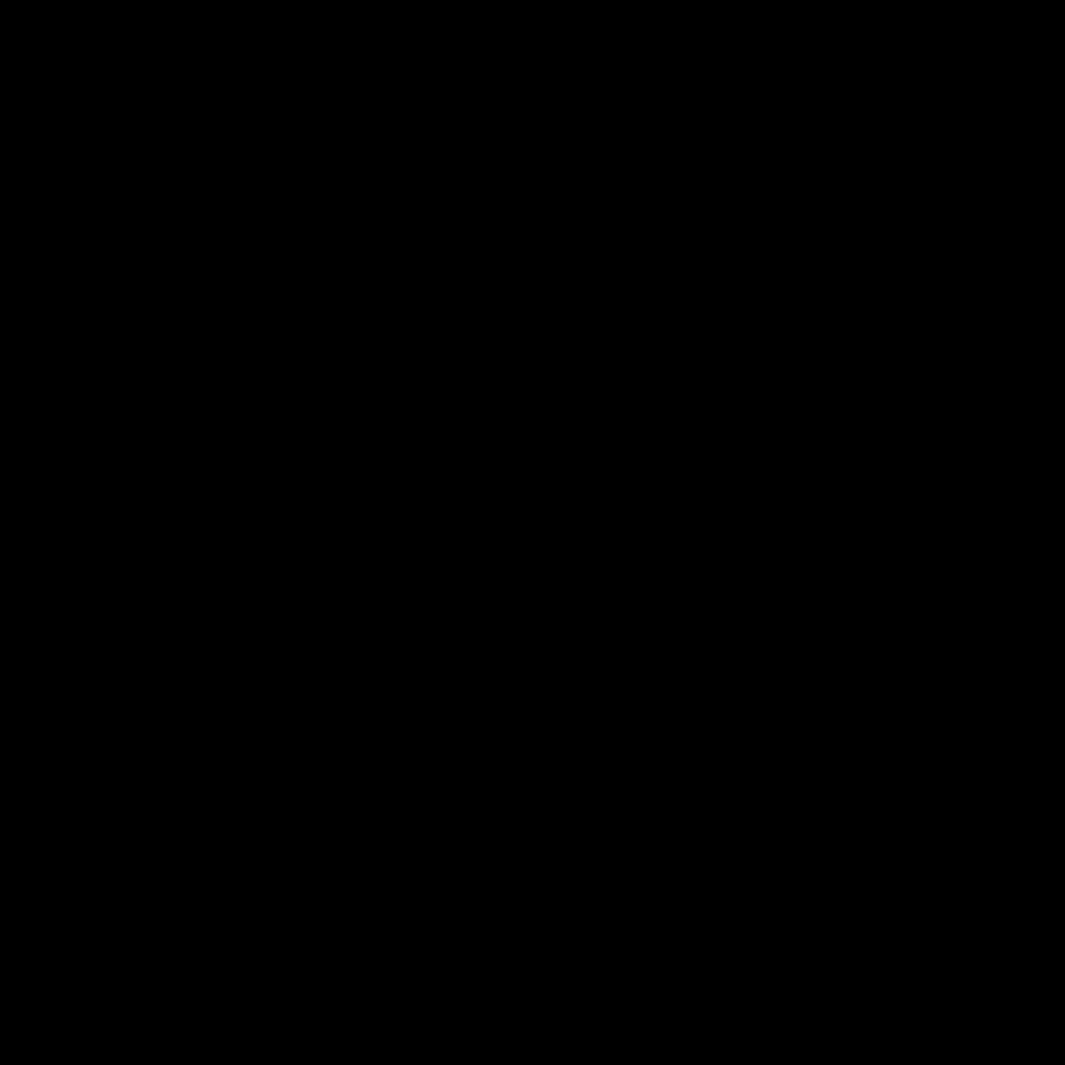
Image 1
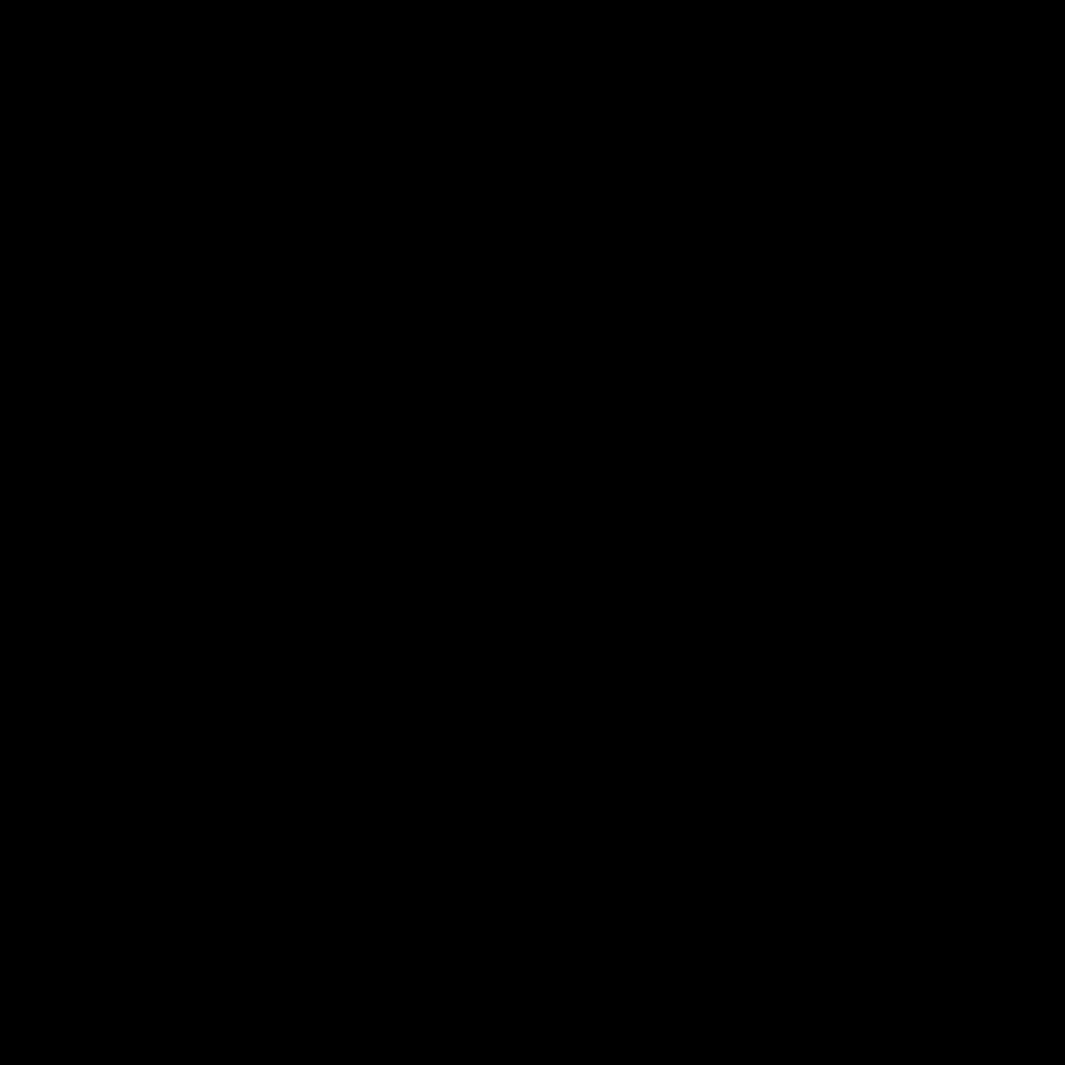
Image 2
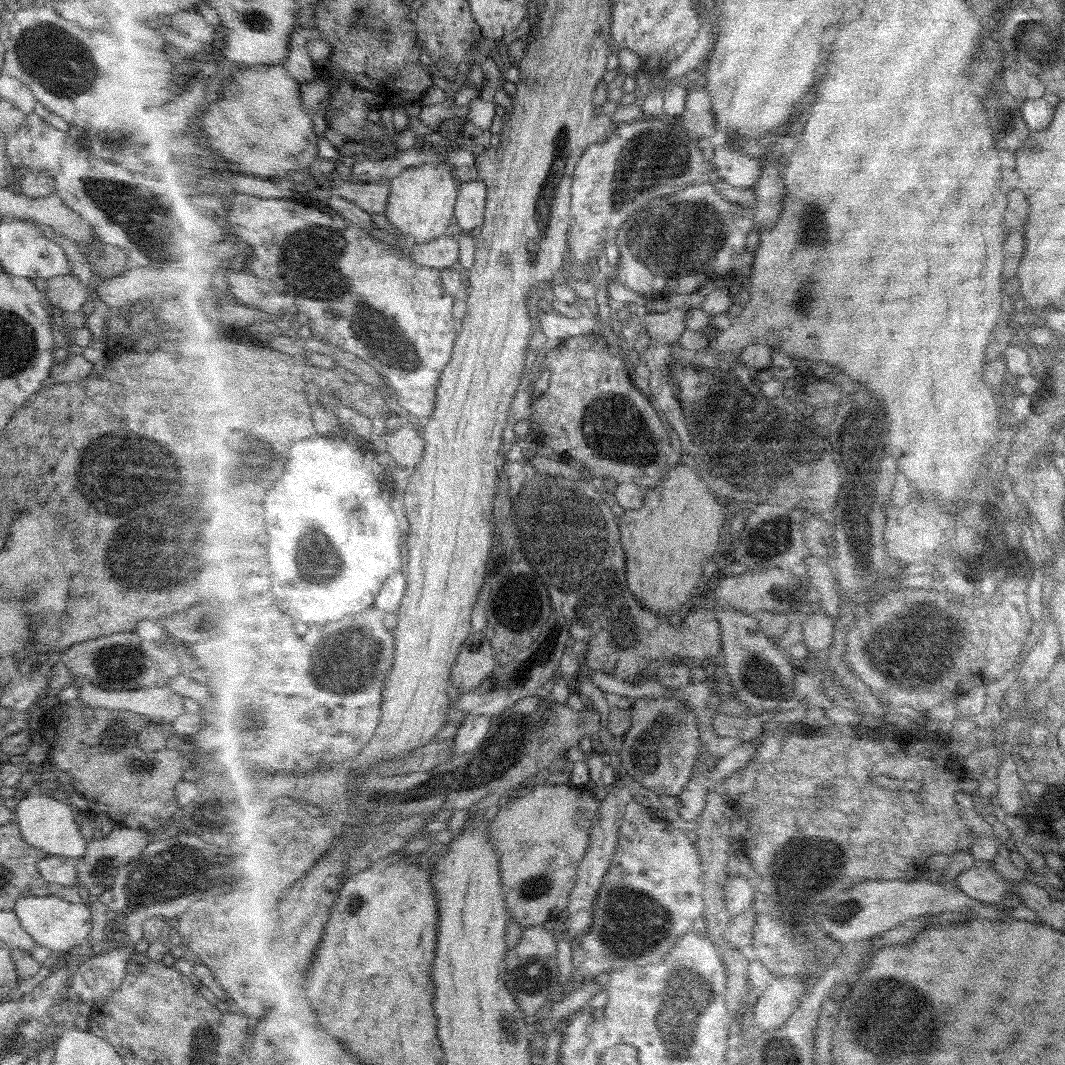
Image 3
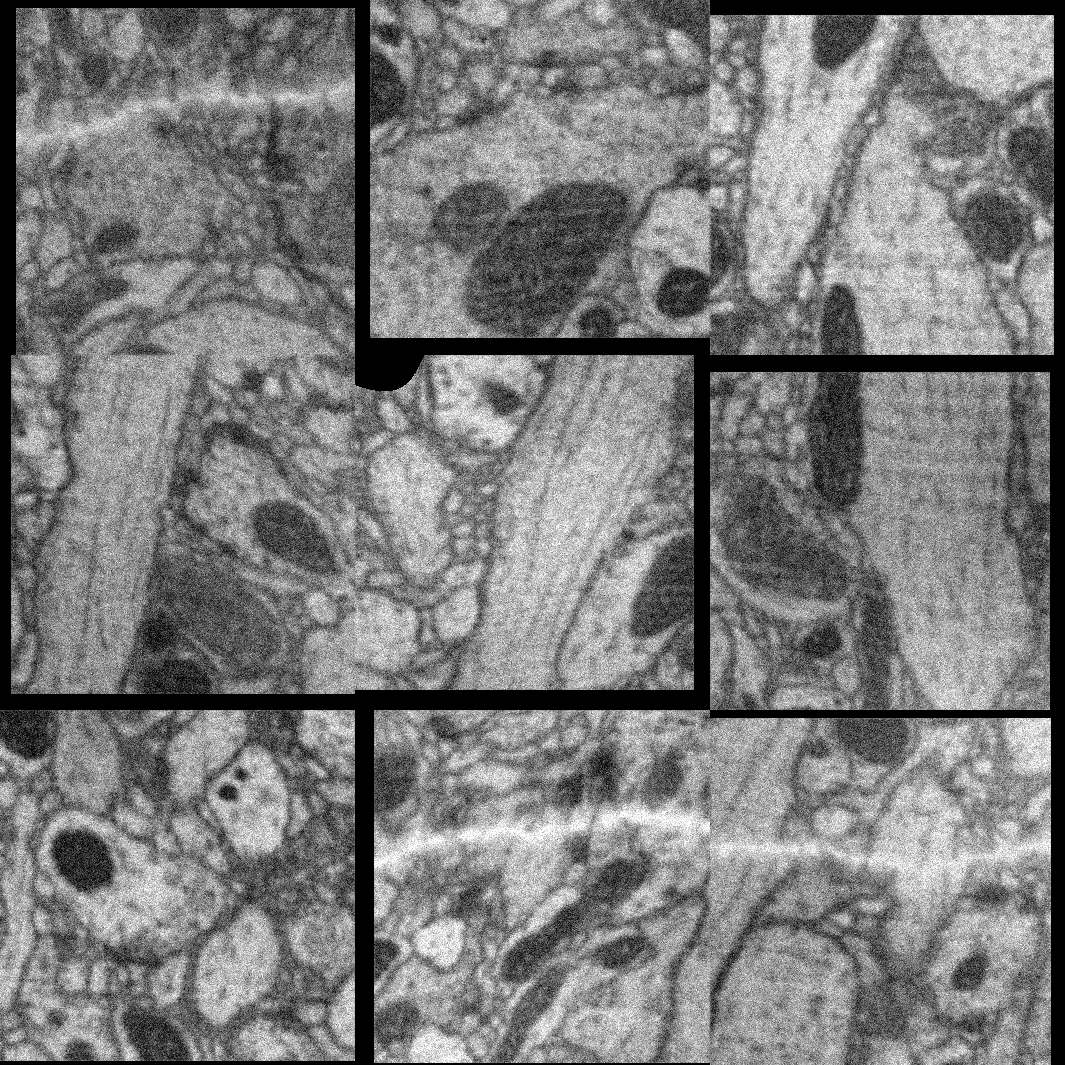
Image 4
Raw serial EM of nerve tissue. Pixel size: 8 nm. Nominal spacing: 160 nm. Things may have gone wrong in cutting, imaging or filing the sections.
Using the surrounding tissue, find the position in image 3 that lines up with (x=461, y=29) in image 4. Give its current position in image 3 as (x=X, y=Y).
(x=105, y=293)

